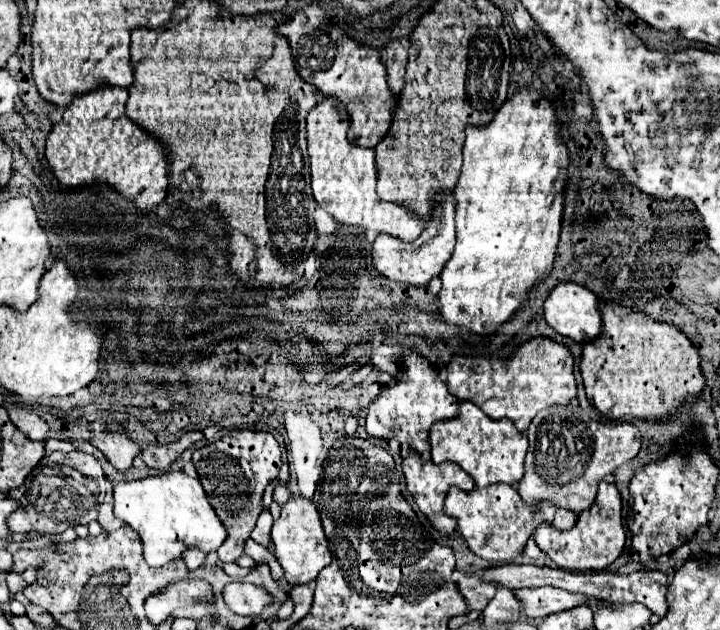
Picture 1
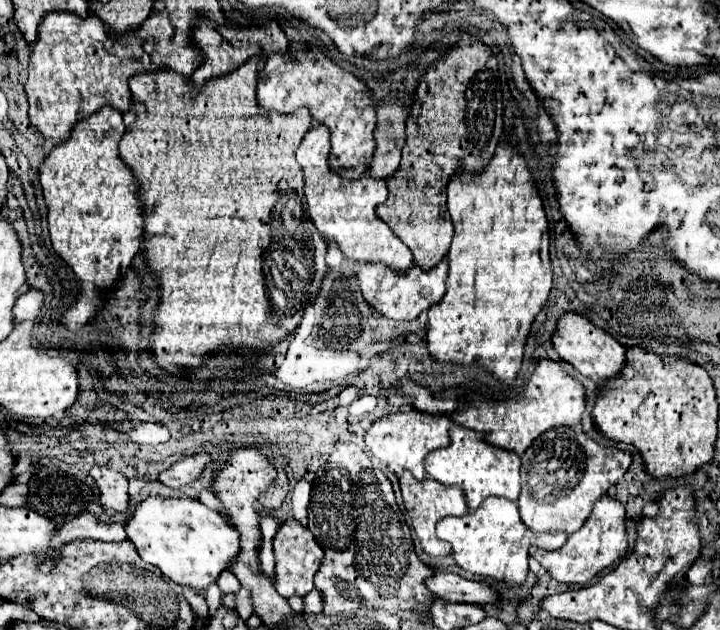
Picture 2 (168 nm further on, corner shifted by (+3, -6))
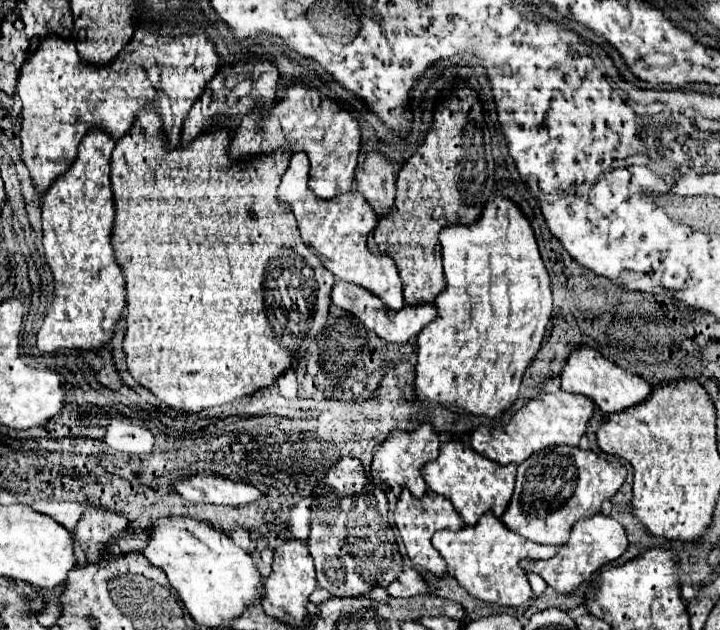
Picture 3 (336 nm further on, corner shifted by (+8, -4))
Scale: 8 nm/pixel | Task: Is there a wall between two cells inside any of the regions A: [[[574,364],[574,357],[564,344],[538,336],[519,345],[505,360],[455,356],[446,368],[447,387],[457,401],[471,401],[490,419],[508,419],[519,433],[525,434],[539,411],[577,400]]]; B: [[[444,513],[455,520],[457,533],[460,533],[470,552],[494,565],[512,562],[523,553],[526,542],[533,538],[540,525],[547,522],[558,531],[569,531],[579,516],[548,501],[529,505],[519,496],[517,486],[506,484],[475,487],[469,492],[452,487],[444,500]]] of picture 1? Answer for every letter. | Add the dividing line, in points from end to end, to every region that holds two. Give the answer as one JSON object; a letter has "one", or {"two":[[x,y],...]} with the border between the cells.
{"A":"one","B":"one"}

